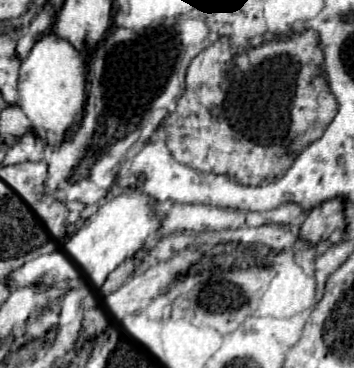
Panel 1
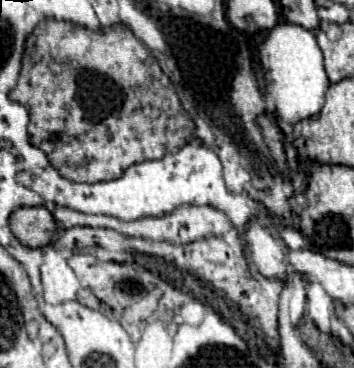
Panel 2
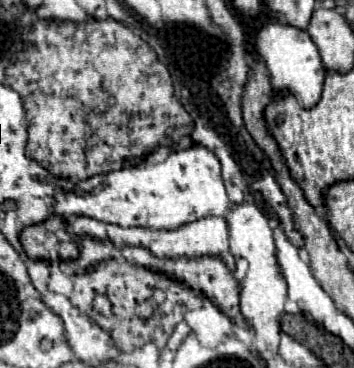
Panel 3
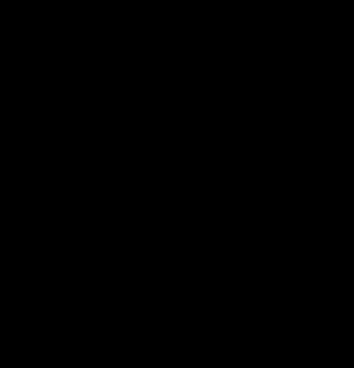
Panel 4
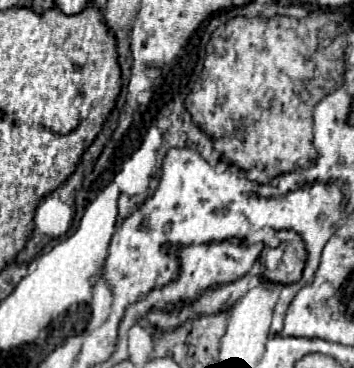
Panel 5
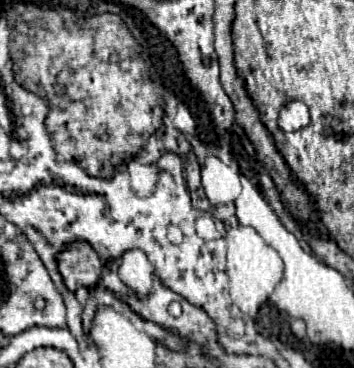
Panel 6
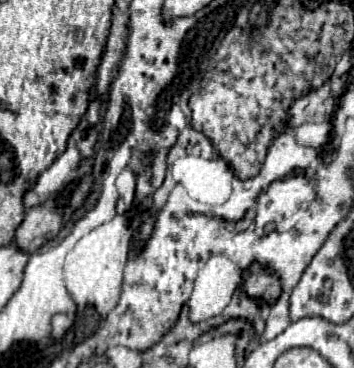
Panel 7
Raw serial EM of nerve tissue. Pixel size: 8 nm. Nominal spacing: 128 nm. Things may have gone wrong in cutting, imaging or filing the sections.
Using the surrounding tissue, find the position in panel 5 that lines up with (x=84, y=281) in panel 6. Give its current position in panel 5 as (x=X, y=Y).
(x=269, y=281)

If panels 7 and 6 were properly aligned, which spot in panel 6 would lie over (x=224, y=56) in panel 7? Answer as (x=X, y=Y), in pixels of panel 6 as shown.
(x=129, y=56)

